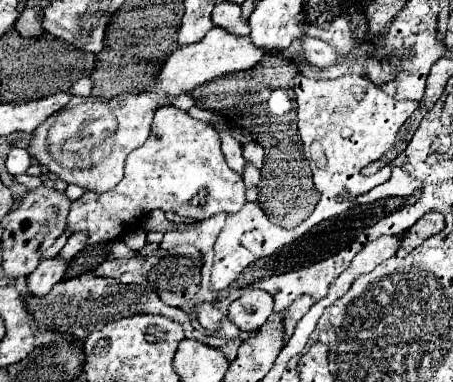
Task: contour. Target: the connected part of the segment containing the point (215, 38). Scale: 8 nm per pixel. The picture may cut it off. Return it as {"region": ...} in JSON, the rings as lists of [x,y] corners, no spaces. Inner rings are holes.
{"region":[[[213,27],[201,41],[191,45],[177,47],[167,61],[161,65],[157,73],[157,83],[141,93],[123,93],[101,105],[75,105],[69,109],[61,109],[53,115],[53,123],[45,133],[45,143],[35,143],[31,139],[27,151],[39,165],[47,167],[65,183],[75,183],[85,191],[103,193],[113,189],[123,175],[125,157],[141,147],[149,137],[151,123],[155,111],[165,103],[179,95],[191,93],[195,87],[213,81],[215,77],[223,77],[233,71],[245,71],[257,65],[265,51],[255,47],[249,37],[233,37],[221,27]],[[117,115],[117,119],[113,119]]]}

